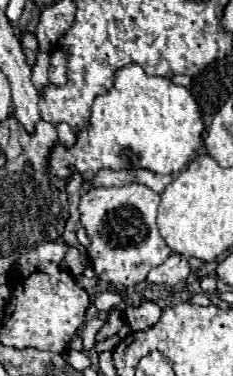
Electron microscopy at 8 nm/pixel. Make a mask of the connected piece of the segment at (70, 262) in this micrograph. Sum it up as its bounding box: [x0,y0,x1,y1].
[63,246,85,274]

